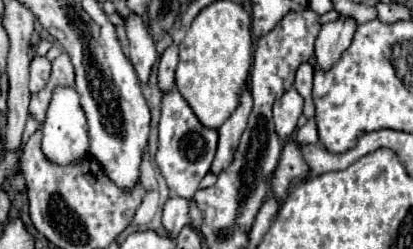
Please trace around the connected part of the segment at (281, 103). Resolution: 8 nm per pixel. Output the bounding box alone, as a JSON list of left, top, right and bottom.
[274,89,304,141]

